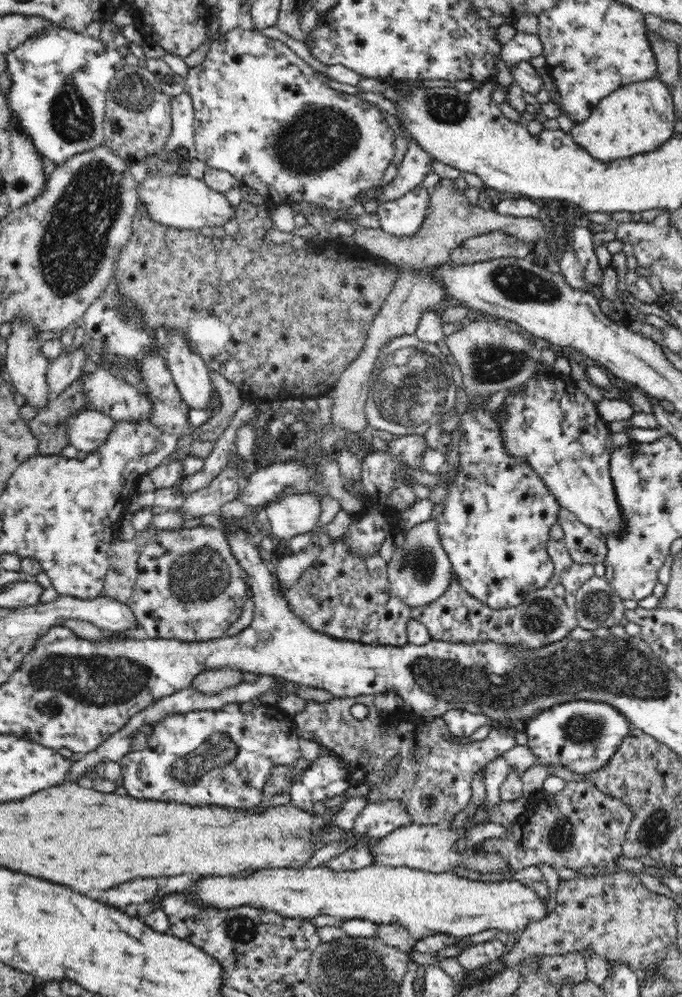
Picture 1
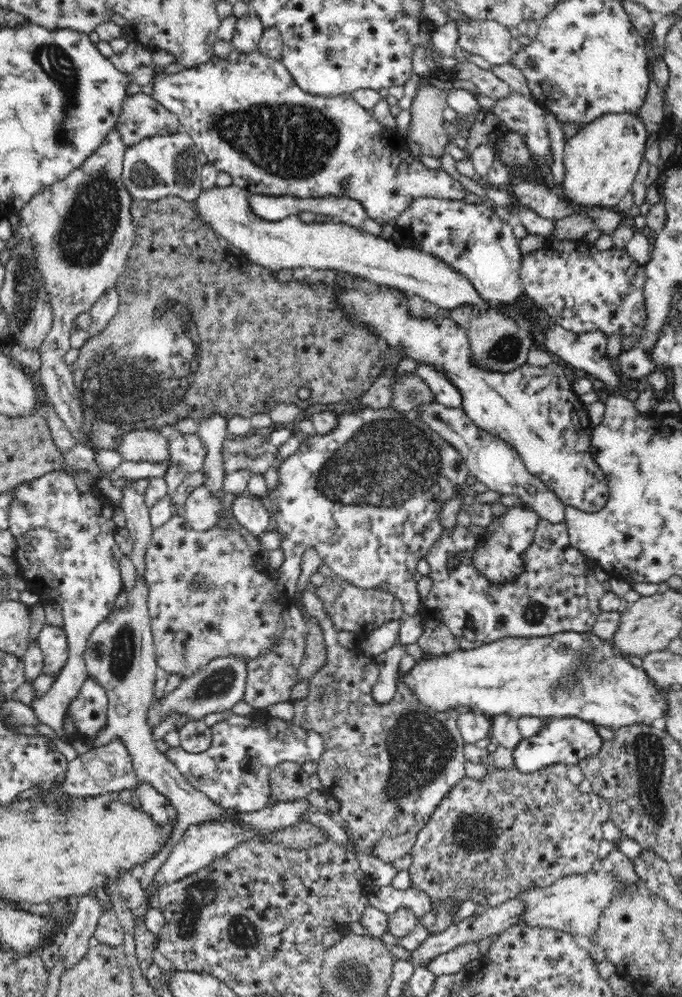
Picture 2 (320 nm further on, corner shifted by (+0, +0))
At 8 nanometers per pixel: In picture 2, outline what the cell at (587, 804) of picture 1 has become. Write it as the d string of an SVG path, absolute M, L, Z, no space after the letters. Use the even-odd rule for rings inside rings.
M490 762L491 769L487 769L485 765L482 772L485 776L481 779L472 779L464 777L457 782L444 796L440 805L433 811L428 823L424 824L416 842L412 846L410 855L410 866L408 875L410 875L410 889L418 889L422 893L426 893L430 899L430 910L435 912L436 922L433 926L433 932L442 932L445 928L452 925L452 914L458 910L458 907L467 900L476 903L478 908L495 907L508 899L519 898L519 896L528 889L546 889L554 882L570 875L586 874L593 871L592 863L596 862L600 857L598 855L598 845L602 840L602 822L609 819L609 803L604 801L602 797L598 797L596 793L581 793L566 776L568 766L563 762L546 766L543 769L531 772L520 772L515 766L510 768L498 768L493 762Z

